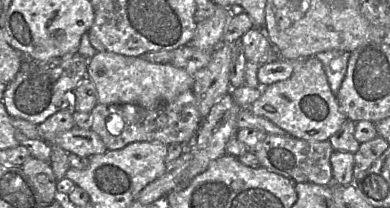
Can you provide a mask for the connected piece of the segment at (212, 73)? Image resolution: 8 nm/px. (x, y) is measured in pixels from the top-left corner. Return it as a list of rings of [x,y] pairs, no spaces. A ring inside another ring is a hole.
[[[221,43],[214,51],[210,62],[194,74],[193,92],[202,119],[225,94],[231,91],[230,61],[233,44]]]

